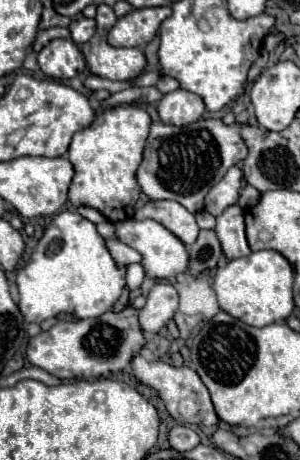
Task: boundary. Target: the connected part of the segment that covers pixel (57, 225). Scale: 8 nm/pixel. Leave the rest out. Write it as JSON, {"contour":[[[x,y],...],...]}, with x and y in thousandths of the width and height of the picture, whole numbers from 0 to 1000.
{"contour":[[[207,459],[153,493],[100,572],[60,589],[53,620],[67,633],[67,676],[87,702],[140,702],[200,680],[293,693],[333,689],[393,654],[420,620],[420,580],[400,580],[373,563],[353,524],[307,480],[253,459]]]}

